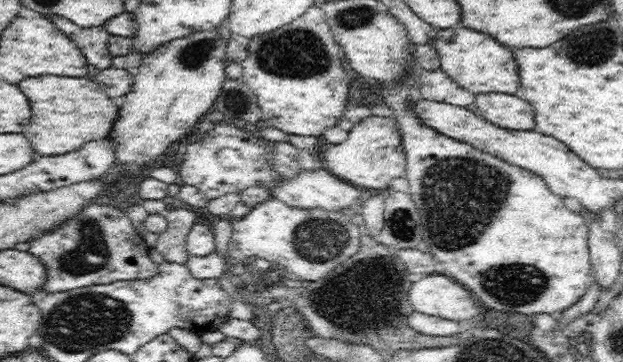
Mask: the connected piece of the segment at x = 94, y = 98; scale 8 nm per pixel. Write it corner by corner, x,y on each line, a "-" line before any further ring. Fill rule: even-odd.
29,77
19,83
31,103
31,123
22,132
41,156
61,156
78,151
89,142
107,138
118,117
119,102
105,93
95,80
85,77

